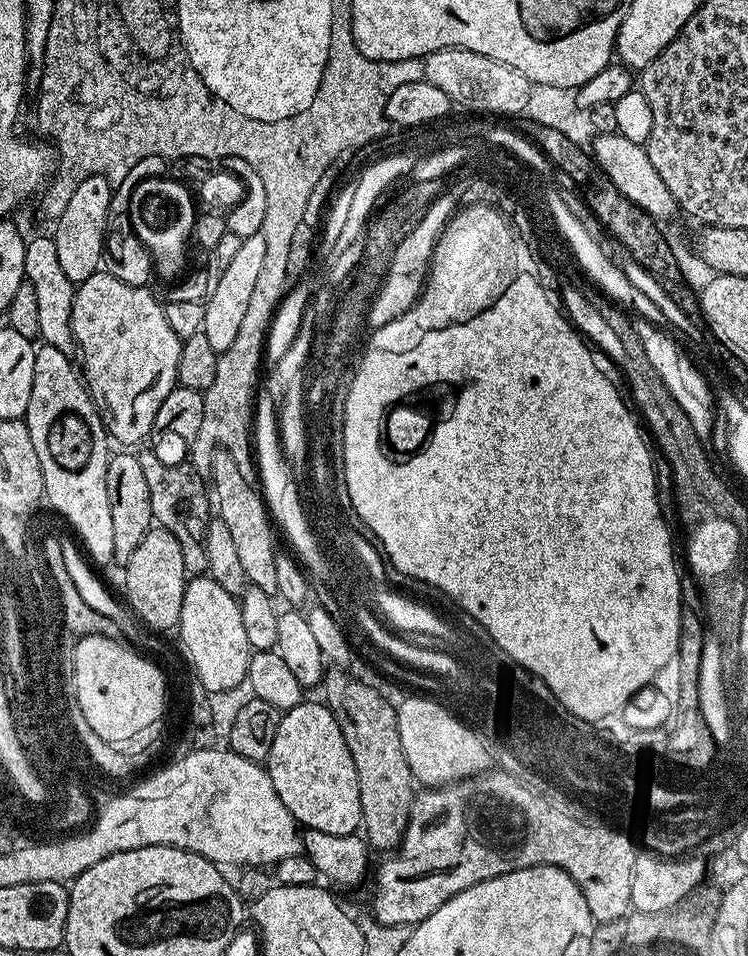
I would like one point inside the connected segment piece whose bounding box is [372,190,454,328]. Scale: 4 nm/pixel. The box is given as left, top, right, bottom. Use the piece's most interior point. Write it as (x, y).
(399, 291)

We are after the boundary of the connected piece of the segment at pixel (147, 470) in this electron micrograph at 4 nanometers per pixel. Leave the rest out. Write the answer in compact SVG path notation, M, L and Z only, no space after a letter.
M146 450L144 453L140 452L138 457L142 464L143 476L146 477L147 481L153 521L159 527L170 530L170 534L174 534L174 538L178 540L178 546L182 548L182 562L184 563L185 573L189 577L205 575L208 571L205 540L210 521L210 488L205 477L200 476L198 470L192 467L191 463L185 462L178 465L163 463L161 459L155 457L152 450Z

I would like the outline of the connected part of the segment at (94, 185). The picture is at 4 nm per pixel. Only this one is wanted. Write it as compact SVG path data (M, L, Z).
M91 176L78 186L78 191L70 197L62 218L55 221L54 239L58 246L58 263L66 278L78 286L90 278L101 267L100 255L104 252L104 227L108 224L108 207L114 204L114 188L104 176Z

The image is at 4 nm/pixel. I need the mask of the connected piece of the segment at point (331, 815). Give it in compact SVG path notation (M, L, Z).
M302 702L281 715L278 730L274 734L274 744L270 746L266 769L278 798L293 815L297 825L307 830L322 830L322 834L350 836L361 827L358 774L354 770L354 758L350 758L350 750L346 750L346 738L342 738L342 730L338 730L338 722L334 722L334 714L328 705L323 702L308 703Z

